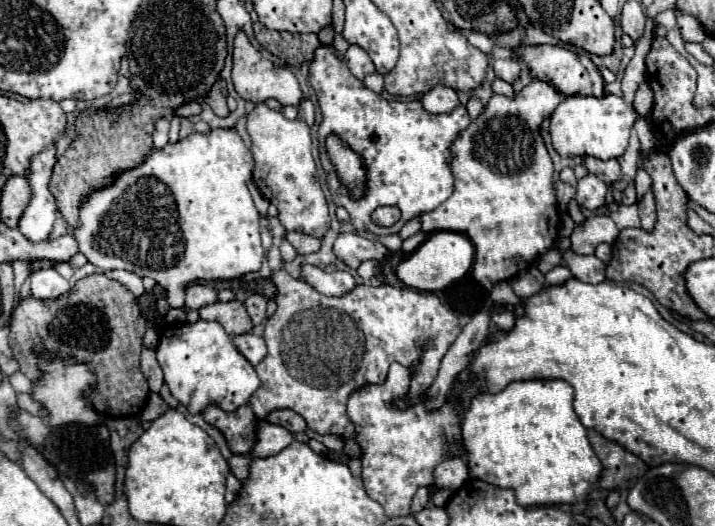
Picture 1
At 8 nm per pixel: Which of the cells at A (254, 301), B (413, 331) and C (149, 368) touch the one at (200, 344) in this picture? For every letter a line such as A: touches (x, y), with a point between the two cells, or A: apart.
A: apart
B: touches (260, 382)
C: touches (159, 365)

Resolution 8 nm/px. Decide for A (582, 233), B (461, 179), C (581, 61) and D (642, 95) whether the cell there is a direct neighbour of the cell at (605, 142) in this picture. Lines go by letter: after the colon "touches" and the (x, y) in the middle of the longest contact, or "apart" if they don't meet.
A: apart
B: touches (555, 108)
C: touches (585, 96)
D: touches (635, 110)

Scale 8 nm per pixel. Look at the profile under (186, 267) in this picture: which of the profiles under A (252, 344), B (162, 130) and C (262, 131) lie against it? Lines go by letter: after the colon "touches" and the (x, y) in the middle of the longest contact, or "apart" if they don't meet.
A: apart
B: touches (162, 147)
C: touches (253, 163)

